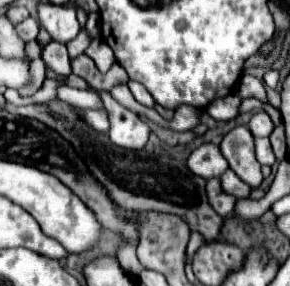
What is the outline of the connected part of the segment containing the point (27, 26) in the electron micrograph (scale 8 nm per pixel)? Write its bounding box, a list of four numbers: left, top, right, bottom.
[18,18,40,42]

